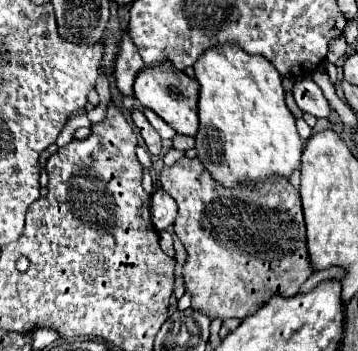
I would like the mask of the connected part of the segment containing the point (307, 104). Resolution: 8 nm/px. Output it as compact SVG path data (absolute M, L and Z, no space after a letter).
M303 77L293 87L293 99L303 113L311 113L315 117L329 117L331 107L323 97L323 91L311 77Z

